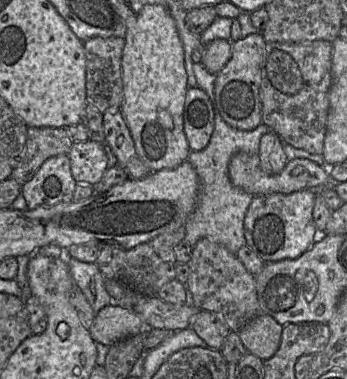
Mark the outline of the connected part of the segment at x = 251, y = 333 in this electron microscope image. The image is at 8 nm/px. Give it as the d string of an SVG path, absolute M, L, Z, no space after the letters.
M260 314L247 322L238 334L247 352L265 361L277 352L283 327L270 315Z

